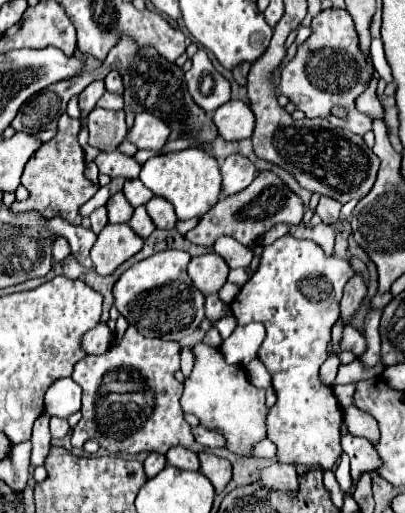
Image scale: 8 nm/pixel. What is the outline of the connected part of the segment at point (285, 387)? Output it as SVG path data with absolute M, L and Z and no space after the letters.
M291 234L275 240L263 248L261 264L249 282L241 288L231 304L233 316L239 324L263 322L267 328L267 338L259 348L259 360L271 374L271 384L277 394L275 406L267 414L267 438L277 446L277 460L285 464L305 464L317 466L321 470L331 470L341 454L339 426L343 420L343 410L329 386L319 380L319 366L329 356L331 326L339 318L339 300L347 280L353 276L349 260L337 256L325 256L321 246L311 240L297 240Z

